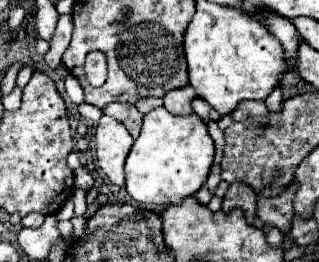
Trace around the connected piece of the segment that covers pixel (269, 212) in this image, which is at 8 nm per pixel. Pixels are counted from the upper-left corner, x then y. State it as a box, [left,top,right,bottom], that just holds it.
[257,186,293,232]

